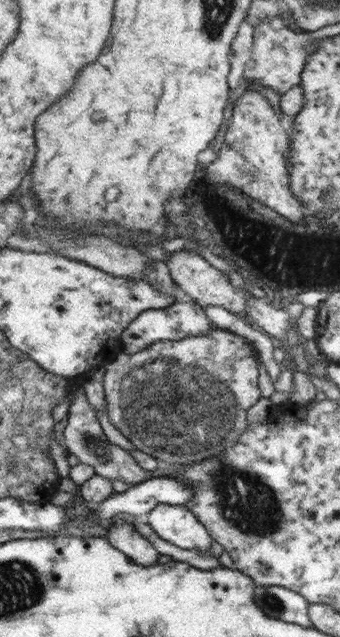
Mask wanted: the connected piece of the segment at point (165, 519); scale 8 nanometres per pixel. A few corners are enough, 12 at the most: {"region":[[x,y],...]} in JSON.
{"region":[[158,503],[147,523],[157,537],[209,552],[213,540],[186,505]]}

